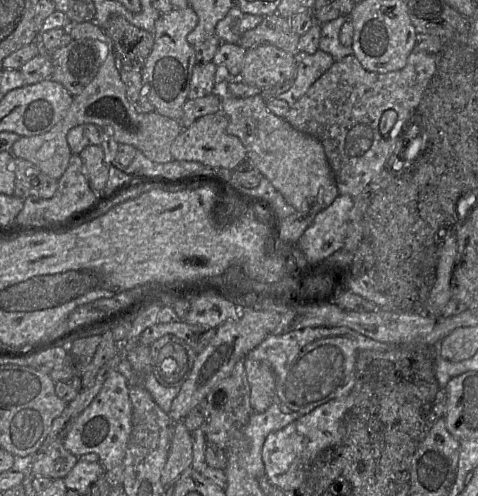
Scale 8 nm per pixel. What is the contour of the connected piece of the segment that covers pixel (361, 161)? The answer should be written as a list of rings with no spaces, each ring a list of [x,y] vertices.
[[[413,49],[403,69],[381,74],[365,70],[351,54],[335,61],[284,119],[322,143],[339,194],[355,197],[393,157],[403,126],[419,106],[436,66],[437,54]]]

